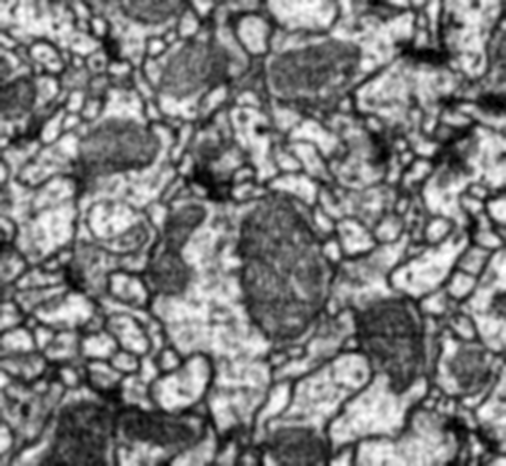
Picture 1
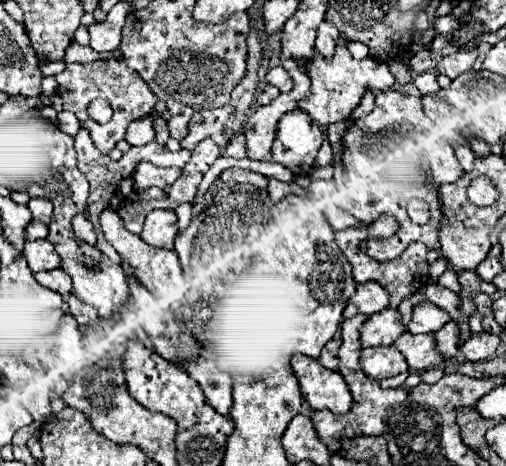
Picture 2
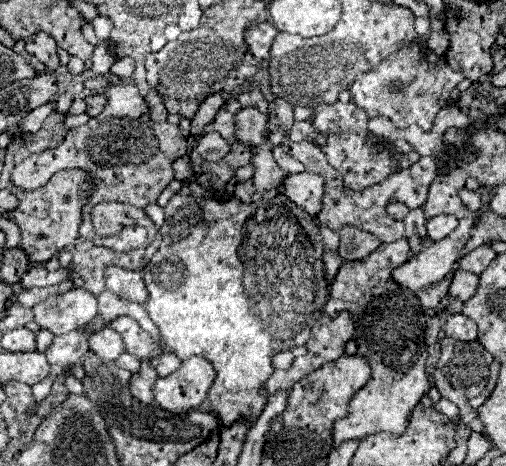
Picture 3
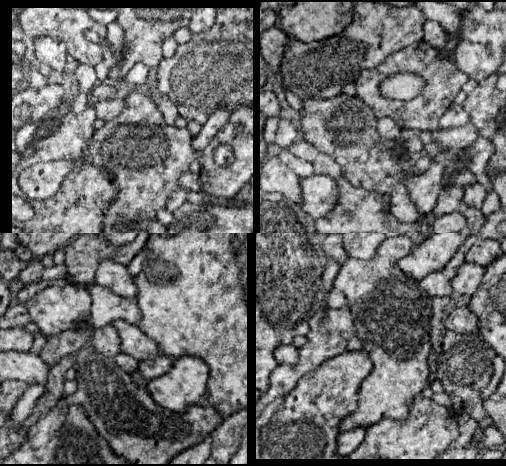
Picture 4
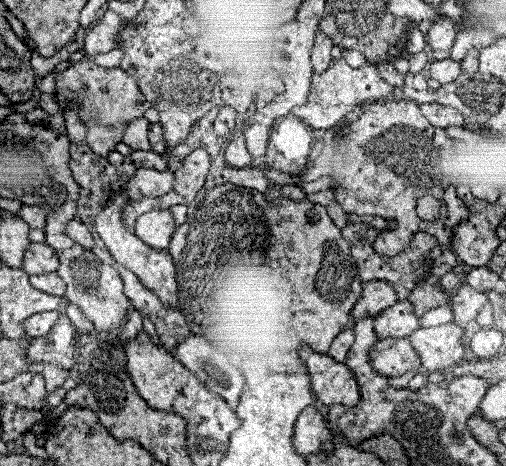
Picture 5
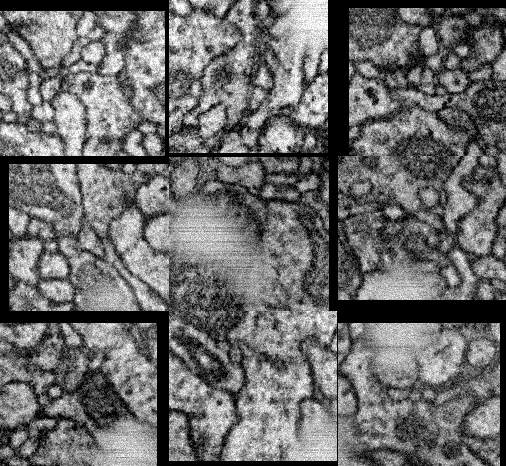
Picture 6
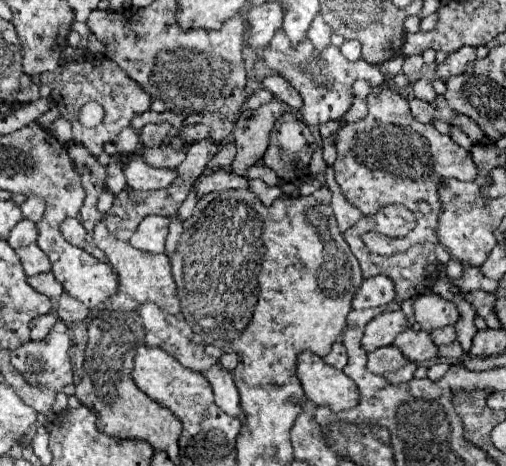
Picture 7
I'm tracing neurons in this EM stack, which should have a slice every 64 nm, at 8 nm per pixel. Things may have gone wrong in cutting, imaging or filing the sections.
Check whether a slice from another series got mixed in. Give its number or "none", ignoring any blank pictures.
none

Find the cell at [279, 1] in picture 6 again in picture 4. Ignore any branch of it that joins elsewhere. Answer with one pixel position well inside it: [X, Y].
[273, 44]

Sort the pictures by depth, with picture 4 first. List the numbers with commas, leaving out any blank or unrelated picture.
4, 3, 1, 7, 2, 5, 6

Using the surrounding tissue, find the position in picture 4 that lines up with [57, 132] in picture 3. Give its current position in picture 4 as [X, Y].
[68, 139]

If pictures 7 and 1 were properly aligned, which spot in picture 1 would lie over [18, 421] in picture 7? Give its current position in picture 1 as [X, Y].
[487, 421]

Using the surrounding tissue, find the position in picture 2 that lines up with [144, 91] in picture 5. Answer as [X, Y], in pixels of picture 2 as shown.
[151, 87]

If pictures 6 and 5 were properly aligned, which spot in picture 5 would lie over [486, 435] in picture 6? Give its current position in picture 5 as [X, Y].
[493, 424]

